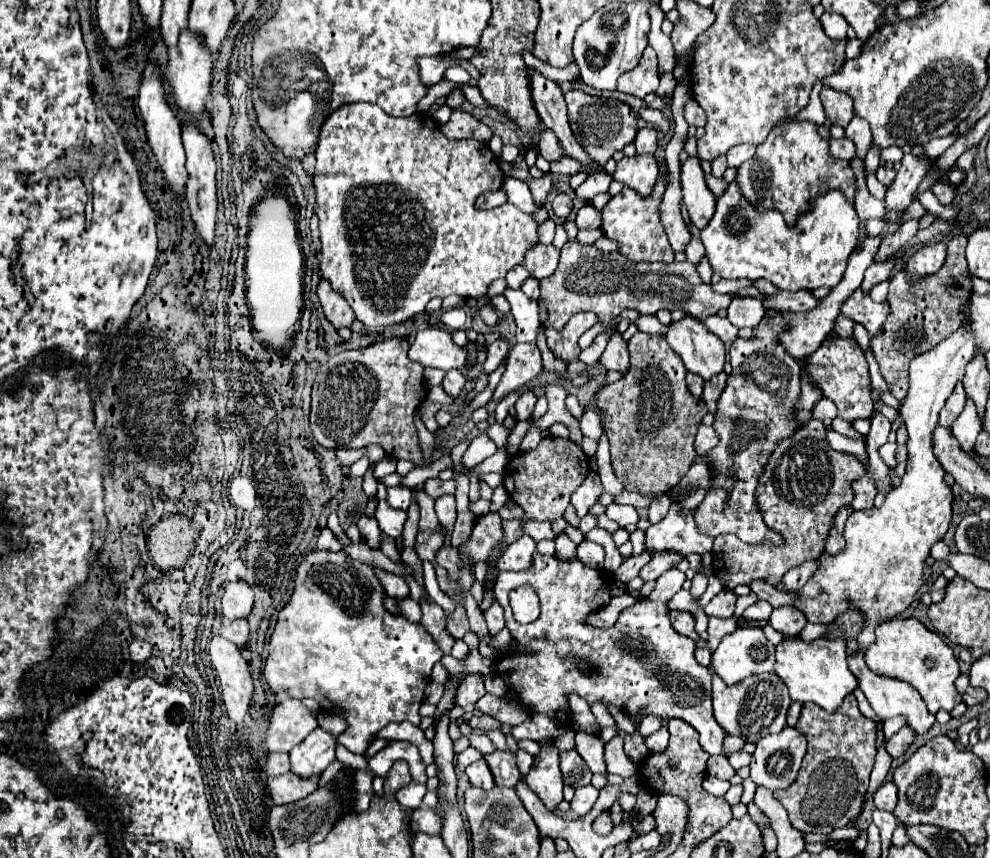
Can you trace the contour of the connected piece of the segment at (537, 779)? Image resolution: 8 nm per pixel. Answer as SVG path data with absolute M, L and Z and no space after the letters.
M554 743L540 747L540 755L534 757L526 783L528 787L532 787L532 791L536 791L536 795L540 795L540 801L546 805L546 809L554 811L558 807L564 812L570 809L570 803L562 801L564 785L562 785L562 773L558 769L558 749L554 747Z

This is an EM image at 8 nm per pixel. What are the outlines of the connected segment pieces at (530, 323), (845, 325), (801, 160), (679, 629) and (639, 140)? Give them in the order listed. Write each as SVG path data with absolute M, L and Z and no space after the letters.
M506 289L504 297L512 305L512 315L516 319L516 337L520 343L534 343L536 341L536 331L540 327L538 321L538 302L530 297L526 297L520 289Z
M839 315L834 322L833 331L842 338L850 339L854 338L853 328L854 321Z
M792 121L788 125L774 127L764 143L758 145L754 159L744 161L736 171L736 183L750 203L760 209L776 209L784 215L786 223L792 227L796 219L812 209L812 199L826 195L832 189L844 191L844 197L854 203L856 175L848 161L834 159L828 151L828 141L816 131L818 127L810 121Z
M674 611L674 617L672 617L672 627L678 635L684 635L684 637L696 637L696 631L694 631L694 617L690 613L682 613L682 611Z
M644 127L638 131L636 139L634 139L634 145L636 145L636 153L648 153L648 155L654 155L656 151L656 129L654 127Z

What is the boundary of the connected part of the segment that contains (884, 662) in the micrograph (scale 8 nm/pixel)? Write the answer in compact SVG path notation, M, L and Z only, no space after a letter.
M898 617L878 625L876 641L866 651L866 665L878 675L910 683L920 693L932 715L938 709L952 711L962 701L962 695L954 687L954 681L960 675L960 667L952 649L940 639L940 635L928 631L918 619Z

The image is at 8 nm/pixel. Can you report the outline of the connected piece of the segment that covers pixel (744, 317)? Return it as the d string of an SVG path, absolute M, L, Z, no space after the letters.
M736 297L728 305L728 321L734 327L756 327L764 317L764 305L754 297Z

